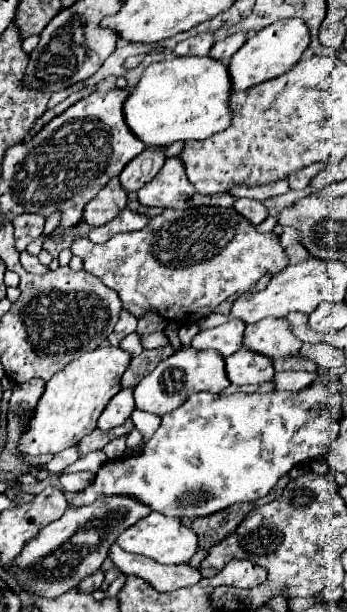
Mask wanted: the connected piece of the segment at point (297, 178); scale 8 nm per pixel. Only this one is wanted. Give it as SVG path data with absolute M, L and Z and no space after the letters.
M314 163L314 165L308 165L306 169L300 169L298 173L294 173L292 177L290 177L290 187L292 189L304 189L308 183L310 183L310 179L318 173L318 171L322 171L326 167L326 163Z

